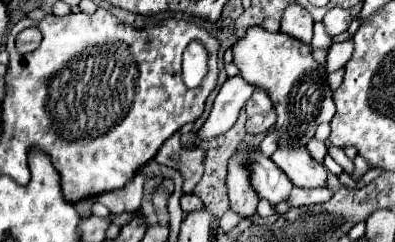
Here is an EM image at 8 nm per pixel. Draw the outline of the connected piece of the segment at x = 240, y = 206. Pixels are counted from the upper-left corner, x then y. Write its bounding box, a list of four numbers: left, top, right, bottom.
[227,149,259,217]

